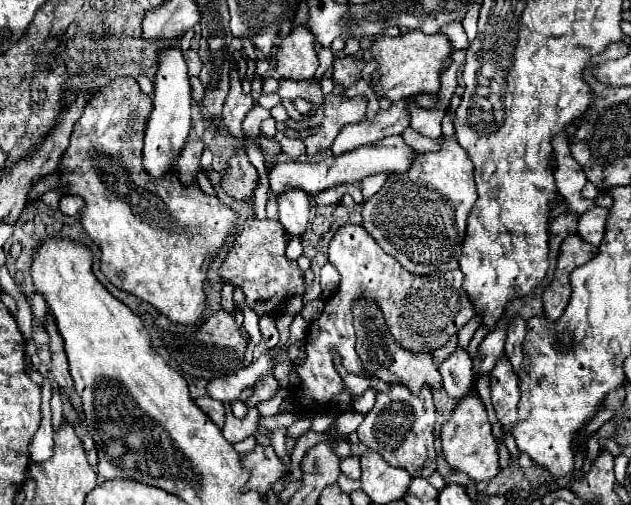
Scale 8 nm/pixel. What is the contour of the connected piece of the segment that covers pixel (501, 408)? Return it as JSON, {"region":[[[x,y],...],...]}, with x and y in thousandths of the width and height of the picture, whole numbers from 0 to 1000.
{"region":[[[797,707],[788,715],[778,735],[778,794],[784,806],[788,834],[797,853],[810,857],[819,838],[819,802],[823,802],[823,750],[810,727],[810,719]]]}

